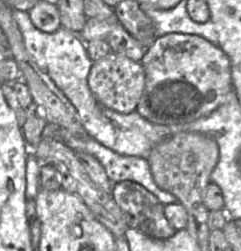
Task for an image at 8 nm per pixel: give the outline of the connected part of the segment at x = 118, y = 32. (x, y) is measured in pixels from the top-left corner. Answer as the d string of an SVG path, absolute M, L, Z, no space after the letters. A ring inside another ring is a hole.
M88 18L78 35L86 44L96 39L104 40L109 44L111 51L135 62L141 62L147 50L124 29L120 22Z

